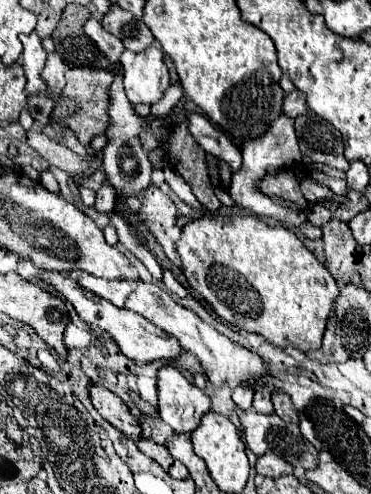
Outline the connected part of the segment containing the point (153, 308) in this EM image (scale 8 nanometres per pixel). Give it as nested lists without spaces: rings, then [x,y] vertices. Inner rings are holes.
[[[79,269],[69,271],[69,277],[75,279],[81,287],[89,289],[91,293],[111,301],[113,305],[117,305],[121,309],[129,309],[129,311],[139,313],[141,317],[145,317],[153,325],[161,327],[165,333],[177,337],[183,351],[191,353],[193,357],[197,357],[201,361],[201,365],[205,367],[207,377],[213,385],[221,387],[225,381],[233,381],[233,383],[239,383],[239,385],[247,383],[253,389],[253,385],[257,383],[257,377],[265,375],[265,365],[253,351],[249,351],[241,345],[235,345],[225,335],[221,335],[217,329],[203,323],[193,311],[177,305],[171,299],[171,295],[165,289],[157,287],[155,283],[145,283],[141,279],[135,279],[135,281],[133,279],[127,279],[127,281],[125,279],[113,279],[113,281],[107,281],[107,279],[97,279],[97,277],[93,277],[85,271],[79,271]]]

